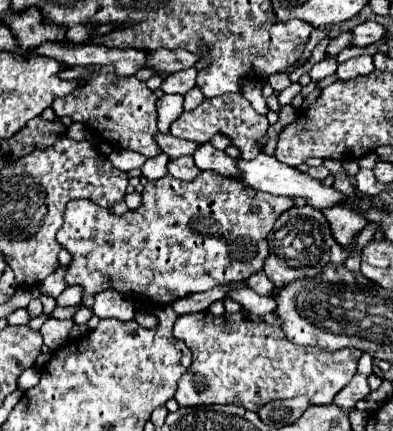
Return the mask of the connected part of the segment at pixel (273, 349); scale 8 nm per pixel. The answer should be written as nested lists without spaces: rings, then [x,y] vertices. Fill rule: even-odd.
[[[203,313],[181,315],[173,335],[191,349],[193,363],[179,379],[175,399],[181,407],[235,403],[259,411],[265,403],[295,395],[309,395],[313,405],[327,405],[353,379],[361,351],[303,347],[291,343],[275,313],[259,317],[253,313],[225,313],[221,317]]]

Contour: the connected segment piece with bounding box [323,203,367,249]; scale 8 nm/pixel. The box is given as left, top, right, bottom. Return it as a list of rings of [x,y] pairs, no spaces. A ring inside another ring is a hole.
[[[341,203],[341,207],[331,207],[323,213],[331,225],[331,233],[341,243],[341,247],[351,247],[353,239],[365,229],[365,219],[357,215],[357,211],[349,203]]]

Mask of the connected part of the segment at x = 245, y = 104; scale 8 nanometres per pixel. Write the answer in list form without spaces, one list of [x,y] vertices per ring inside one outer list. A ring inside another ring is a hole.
[[[225,93],[213,99],[205,99],[195,111],[181,113],[171,123],[171,135],[189,139],[195,143],[207,143],[215,133],[223,133],[231,137],[233,145],[241,149],[241,157],[249,161],[253,159],[253,155],[261,153],[261,139],[267,135],[267,127],[269,127],[267,117],[259,115],[241,93]]]

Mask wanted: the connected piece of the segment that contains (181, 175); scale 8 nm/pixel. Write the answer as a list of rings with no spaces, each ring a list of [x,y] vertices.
[[[179,157],[179,159],[169,161],[169,173],[173,177],[177,177],[177,179],[189,181],[189,179],[195,179],[201,173],[201,169],[195,167],[195,163],[193,163],[191,157]]]

